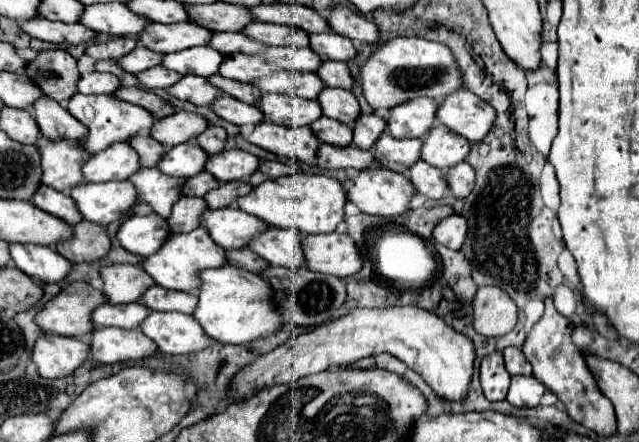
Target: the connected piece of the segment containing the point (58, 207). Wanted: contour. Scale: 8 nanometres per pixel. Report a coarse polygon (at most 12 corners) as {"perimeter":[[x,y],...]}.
{"perimeter":[[41,185],[29,199],[45,213],[75,225],[81,215],[73,199]]}

